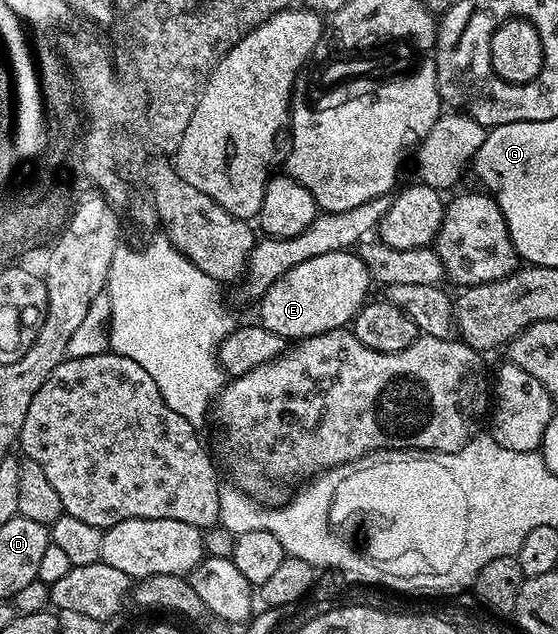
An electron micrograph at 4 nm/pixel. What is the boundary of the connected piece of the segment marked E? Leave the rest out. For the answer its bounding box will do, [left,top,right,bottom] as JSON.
[259,251,371,342]

